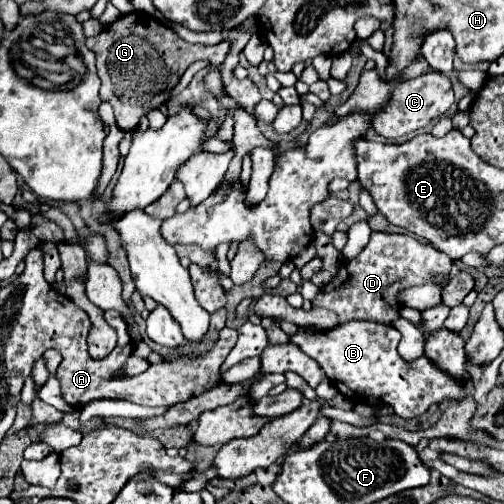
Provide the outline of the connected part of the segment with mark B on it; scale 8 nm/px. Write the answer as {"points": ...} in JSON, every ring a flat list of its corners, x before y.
{"points":[[349,321,335,331,299,327,291,337,303,353,321,365,337,391,353,403,365,403,371,407,389,405,399,417,411,419,423,415,431,405,441,405,445,401,453,403,465,397,465,381,449,377,449,373,433,365,433,361,427,361,425,355,405,361,397,353,399,339,401,333,395,327,373,321]]}

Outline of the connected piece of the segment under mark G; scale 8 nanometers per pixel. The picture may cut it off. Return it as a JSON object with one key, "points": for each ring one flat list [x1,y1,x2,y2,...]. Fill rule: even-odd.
{"points":[[131,11,107,25,99,35,85,41,87,47,97,55,101,99,111,103,111,107,115,109,115,121,121,129,133,131,141,115,161,107,167,101,171,87,179,81,179,77,191,63,209,61,211,65,221,65,229,51,227,41,221,41,215,47,207,47,191,45,177,37,177,45,173,45,173,35,175,33,159,19,153,19,151,15,141,11],[129,93,153,93,153,97,149,97,149,101,129,101]]}

